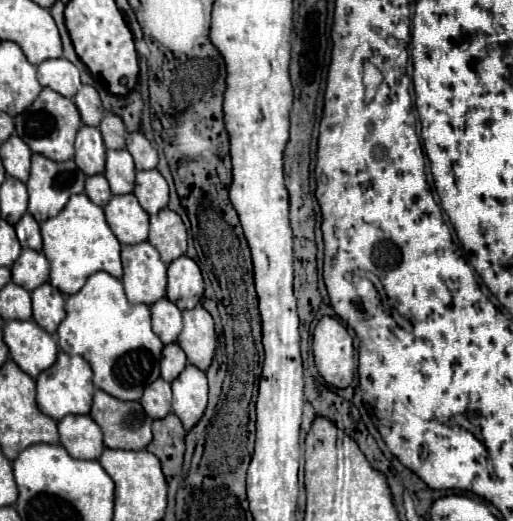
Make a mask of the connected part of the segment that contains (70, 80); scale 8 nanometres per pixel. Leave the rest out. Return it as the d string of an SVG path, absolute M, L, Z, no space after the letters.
M66 58L44 60L38 66L38 80L42 86L52 88L66 98L72 98L78 92L78 88L82 86L78 68L72 62L68 62Z

